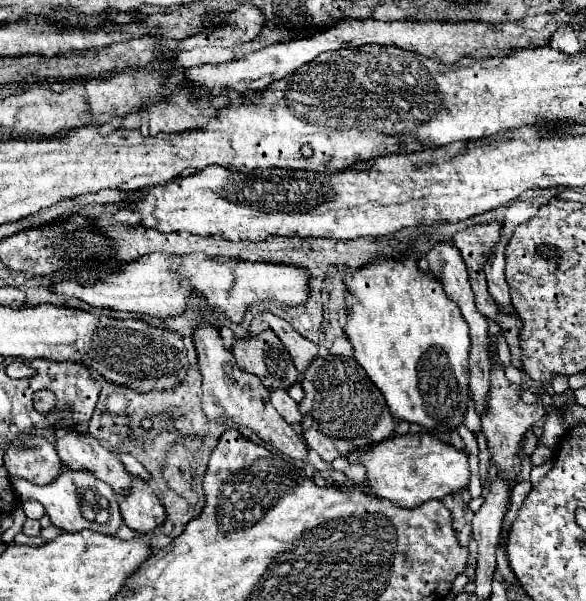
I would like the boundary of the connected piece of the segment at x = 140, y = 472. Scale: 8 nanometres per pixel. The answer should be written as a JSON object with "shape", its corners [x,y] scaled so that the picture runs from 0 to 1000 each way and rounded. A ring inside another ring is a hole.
{"shape":[[[203,755],[203,762],[206,762],[206,769],[213,772],[213,779],[217,779],[220,789],[227,789],[230,795],[237,795],[237,799],[244,799],[244,802],[254,802],[254,799],[258,799],[258,789],[254,789],[230,762],[224,762],[220,755]]]}

